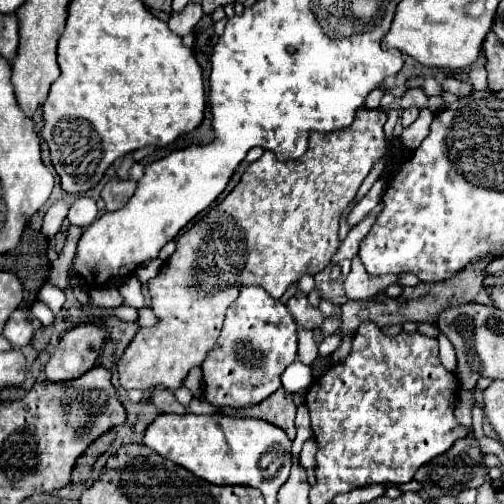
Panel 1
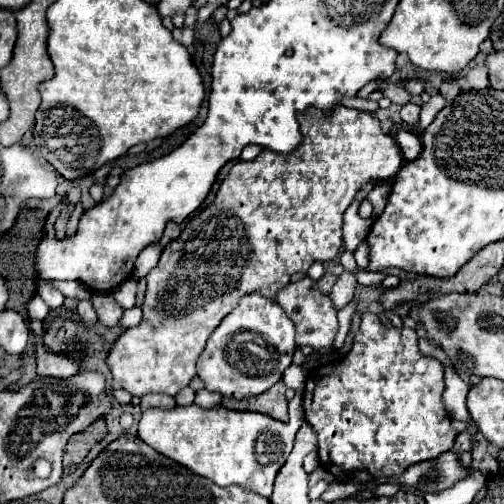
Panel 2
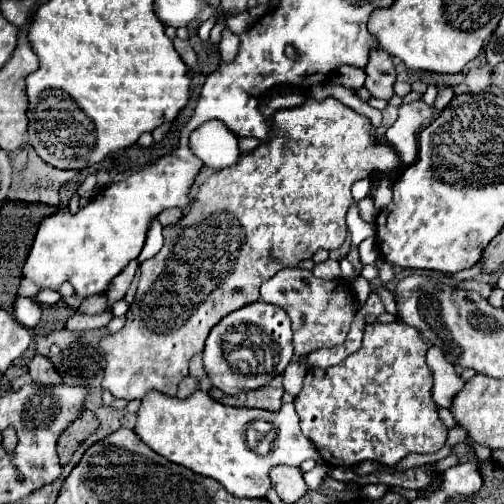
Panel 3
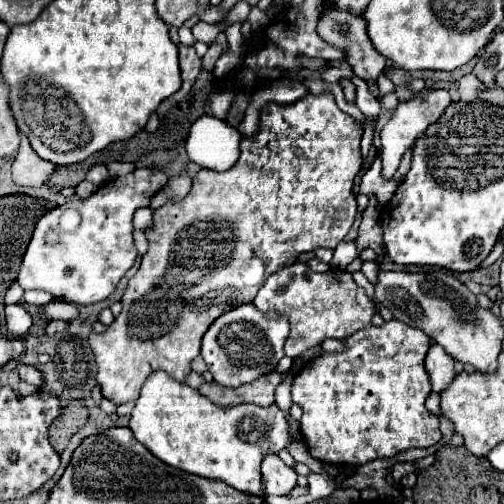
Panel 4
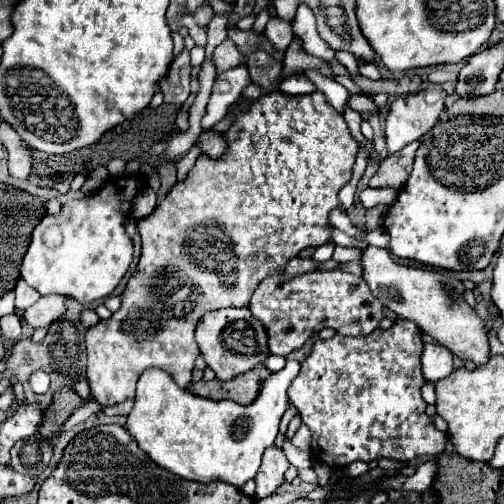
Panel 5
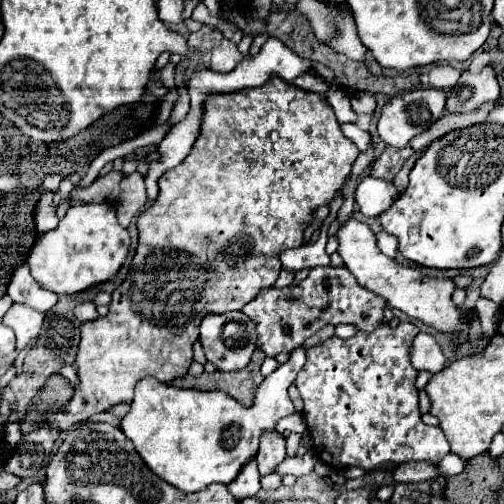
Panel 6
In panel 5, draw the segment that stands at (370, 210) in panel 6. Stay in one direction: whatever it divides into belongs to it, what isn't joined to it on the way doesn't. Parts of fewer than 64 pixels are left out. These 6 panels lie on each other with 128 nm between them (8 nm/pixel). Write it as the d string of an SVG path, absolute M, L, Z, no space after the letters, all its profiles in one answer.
M364 188L358 196L358 200L364 204L366 210L376 208L376 206L392 206L398 196L398 190L394 188Z

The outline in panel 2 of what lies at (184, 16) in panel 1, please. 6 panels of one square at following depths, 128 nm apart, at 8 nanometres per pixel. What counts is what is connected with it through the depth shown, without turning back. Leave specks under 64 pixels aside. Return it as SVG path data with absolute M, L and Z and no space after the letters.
M174 28L172 36L174 36L174 40L176 40L176 42L180 42L180 44L182 44L182 46L186 46L186 48L190 48L190 46L192 46L192 42L194 42L194 38L192 38L192 28L182 28L182 30Z

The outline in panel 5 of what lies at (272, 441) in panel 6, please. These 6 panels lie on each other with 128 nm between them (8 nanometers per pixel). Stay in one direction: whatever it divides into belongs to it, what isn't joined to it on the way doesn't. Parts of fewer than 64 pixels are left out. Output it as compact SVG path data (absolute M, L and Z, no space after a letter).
M270 446L262 456L262 466L256 474L256 496L266 498L276 492L284 482L284 472L290 468L290 462L282 448Z

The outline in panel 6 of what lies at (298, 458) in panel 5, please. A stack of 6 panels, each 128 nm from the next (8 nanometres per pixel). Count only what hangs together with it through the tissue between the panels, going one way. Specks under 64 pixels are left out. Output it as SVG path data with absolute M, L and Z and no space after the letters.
M292 414L278 421L276 429L283 434L286 430L304 433L307 429L304 417L301 414Z

